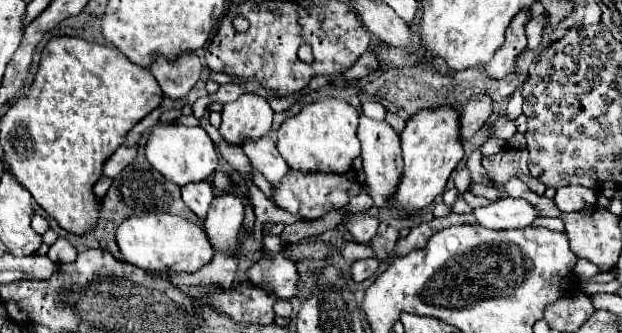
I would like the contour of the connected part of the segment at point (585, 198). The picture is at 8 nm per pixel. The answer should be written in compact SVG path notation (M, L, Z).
M565 186L557 190L553 200L561 212L575 212L587 206L595 206L597 194L595 190L585 188L585 186Z

